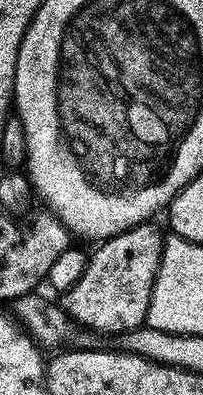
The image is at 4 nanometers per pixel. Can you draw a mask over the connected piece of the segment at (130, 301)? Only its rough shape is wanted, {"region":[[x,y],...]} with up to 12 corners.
{"region":[[142,223],[100,242],[63,293],[97,335],[146,324],[162,234]]}

